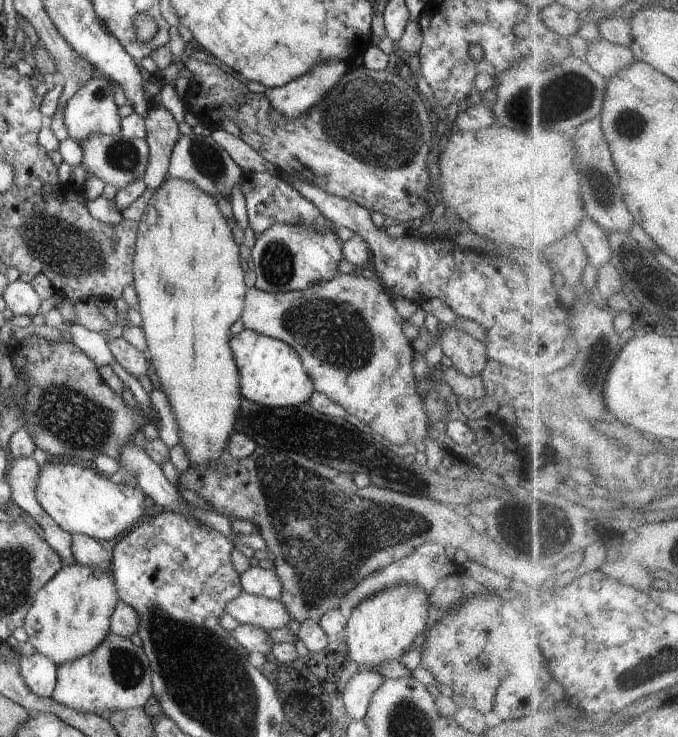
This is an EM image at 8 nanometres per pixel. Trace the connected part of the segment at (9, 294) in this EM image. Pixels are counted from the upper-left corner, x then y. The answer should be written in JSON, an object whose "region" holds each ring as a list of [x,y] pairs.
{"region":[[[20,279],[8,284],[3,292],[3,298],[6,308],[12,314],[25,314],[30,317],[38,314],[38,308],[42,302],[34,287]]]}

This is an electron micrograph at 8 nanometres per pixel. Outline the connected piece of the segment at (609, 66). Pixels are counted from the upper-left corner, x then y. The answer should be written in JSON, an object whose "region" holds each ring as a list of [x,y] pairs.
{"region":[[[606,37],[589,42],[589,49],[584,59],[606,78],[615,77],[622,69],[630,66],[636,59],[634,49],[623,44],[616,44]]]}

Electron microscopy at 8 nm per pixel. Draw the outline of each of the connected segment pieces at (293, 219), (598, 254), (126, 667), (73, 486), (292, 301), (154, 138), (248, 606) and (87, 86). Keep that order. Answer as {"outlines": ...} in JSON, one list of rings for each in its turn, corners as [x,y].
{"outlines":[[[[267,171],[263,173],[247,172],[243,174],[241,190],[245,196],[246,210],[249,226],[255,235],[261,235],[275,224],[300,224],[310,225],[314,230],[337,228],[333,223],[324,218],[324,215],[310,202],[304,198],[290,183],[287,183],[280,175],[272,175]]],[[[587,214],[577,231],[586,245],[592,265],[599,270],[603,264],[613,262],[613,248],[608,230]]],[[[110,631],[93,651],[58,666],[57,683],[50,697],[70,708],[105,716],[120,709],[142,709],[150,696],[151,664],[143,648]]],[[[50,458],[39,466],[35,495],[46,514],[62,530],[71,535],[85,534],[100,540],[110,540],[126,530],[132,530],[142,514],[150,513],[153,508],[140,489],[116,484],[98,469],[83,468],[75,462],[58,462]]],[[[342,273],[336,275],[332,280],[312,285],[306,290],[287,293],[269,293],[256,287],[250,287],[245,294],[245,305],[241,312],[240,320],[242,320],[245,329],[253,330],[255,333],[289,344],[302,359],[303,369],[308,373],[310,380],[312,380],[314,390],[325,394],[330,400],[342,406],[348,414],[356,416],[358,420],[362,420],[364,424],[370,426],[372,434],[388,440],[391,444],[413,444],[415,446],[415,444],[424,441],[426,438],[429,427],[433,424],[431,420],[434,420],[442,428],[444,420],[442,420],[441,415],[446,412],[446,408],[441,409],[439,401],[435,399],[434,391],[423,396],[420,395],[421,392],[416,392],[416,377],[414,377],[414,370],[412,369],[414,348],[402,331],[402,324],[406,320],[403,320],[398,315],[398,312],[392,306],[391,298],[381,289],[380,283],[376,279]]],[[[153,101],[143,117],[147,135],[145,141],[149,146],[149,157],[144,182],[156,190],[169,176],[170,153],[178,137],[178,121],[160,102]]],[[[244,592],[226,605],[225,613],[241,624],[257,626],[267,631],[288,627],[294,620],[289,608],[280,599],[272,600]]],[[[95,74],[74,93],[72,98],[67,100],[63,116],[65,128],[68,132],[67,136],[79,142],[91,134],[116,135],[121,132],[121,118],[118,115],[119,106],[114,101],[115,86],[108,77]]]]}

